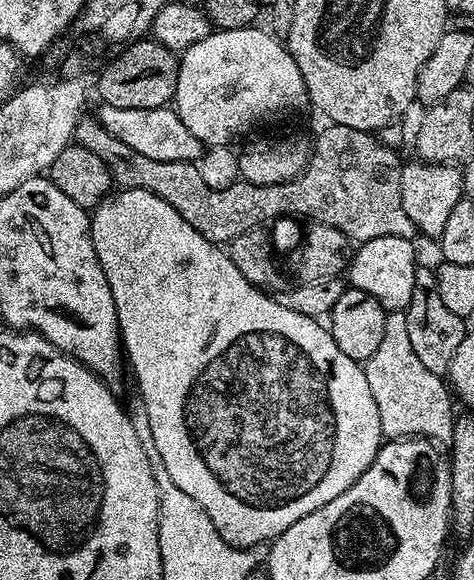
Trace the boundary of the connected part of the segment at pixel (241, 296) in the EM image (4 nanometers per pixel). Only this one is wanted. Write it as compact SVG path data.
M124 188L108 195L90 213L91 241L97 250L97 258L101 270L111 287L113 302L117 306L119 319L119 335L125 353L126 363L135 371L135 380L139 383L138 395L143 398L143 405L149 418L151 437L161 453L161 462L165 462L165 470L169 470L169 478L177 482L178 488L185 490L205 514L209 514L209 522L225 538L225 542L234 548L251 548L255 544L267 544L280 536L297 518L305 518L305 514L313 514L325 502L333 502L337 494L345 494L349 486L353 486L369 470L373 458L379 452L379 445L385 437L381 430L381 414L377 414L377 402L373 402L373 390L369 390L369 382L363 373L363 364L344 354L341 346L333 342L330 331L323 328L314 316L297 314L297 310L285 310L264 289L255 288L233 266L231 259L220 245L209 242L169 202L161 202L157 194L149 194L145 190L129 190Z

